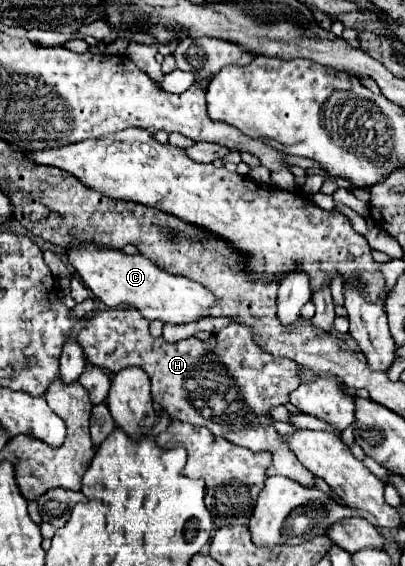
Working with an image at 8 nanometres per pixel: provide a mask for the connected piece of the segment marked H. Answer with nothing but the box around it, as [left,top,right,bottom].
[76,308,316,486]

